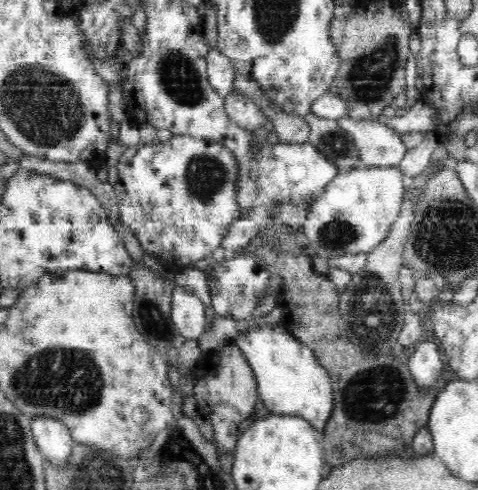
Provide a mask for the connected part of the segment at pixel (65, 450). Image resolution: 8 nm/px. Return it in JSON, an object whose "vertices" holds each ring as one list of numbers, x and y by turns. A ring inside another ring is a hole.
{"vertices":[[34,417,31,419,31,431,37,447,49,464,59,468,66,468,70,464,75,440,62,421,53,420,52,417]]}

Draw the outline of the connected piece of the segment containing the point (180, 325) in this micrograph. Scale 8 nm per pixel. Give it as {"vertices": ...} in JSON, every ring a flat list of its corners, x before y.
{"vertices":[[180,285,172,290,171,319,176,330,188,340,197,340,205,334,204,304,194,293]]}

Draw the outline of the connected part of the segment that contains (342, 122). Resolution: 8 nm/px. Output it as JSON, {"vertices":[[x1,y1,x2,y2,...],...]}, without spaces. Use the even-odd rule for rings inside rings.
{"vertices":[[337,118,337,125,353,136,360,161,368,166,398,166,406,154,401,135,384,126,381,118,354,120]]}

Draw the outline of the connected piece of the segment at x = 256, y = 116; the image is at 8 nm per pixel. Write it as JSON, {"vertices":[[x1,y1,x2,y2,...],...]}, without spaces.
{"vertices":[[232,91,223,103,230,120,240,128,253,131,264,126,267,115,252,99]]}

